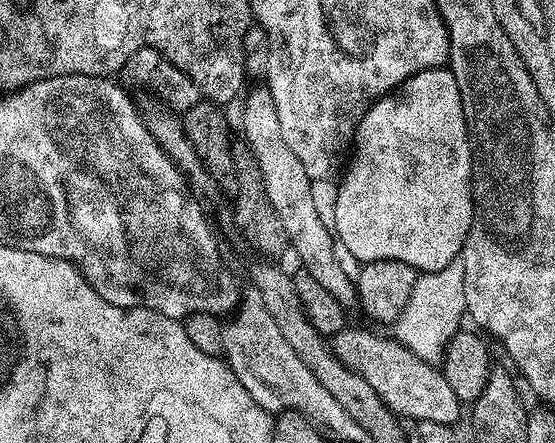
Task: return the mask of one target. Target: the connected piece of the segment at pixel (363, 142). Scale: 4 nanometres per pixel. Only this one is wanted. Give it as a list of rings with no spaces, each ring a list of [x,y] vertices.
[[[448,66],[432,67],[426,71],[420,71],[401,84],[396,93],[387,94],[370,105],[369,110],[365,112],[365,116],[361,118],[357,126],[352,155],[353,160],[350,163],[348,160],[337,183],[335,209],[331,216],[331,227],[335,232],[336,242],[344,250],[346,247],[361,263],[370,263],[376,259],[407,261],[407,265],[411,265],[418,273],[438,271],[451,265],[451,261],[458,258],[461,250],[465,247],[467,233],[473,224],[473,149],[469,145],[469,134],[463,117],[463,101],[459,97],[459,85]]]

